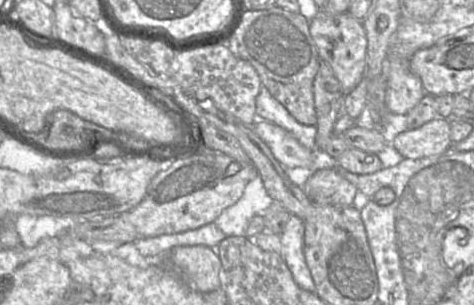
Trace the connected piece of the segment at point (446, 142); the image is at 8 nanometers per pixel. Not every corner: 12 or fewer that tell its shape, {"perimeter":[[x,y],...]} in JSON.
{"perimeter":[[437,117],[395,136],[406,159],[445,154],[448,119]]}

